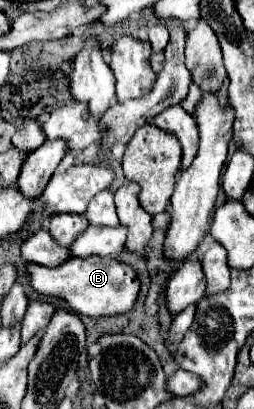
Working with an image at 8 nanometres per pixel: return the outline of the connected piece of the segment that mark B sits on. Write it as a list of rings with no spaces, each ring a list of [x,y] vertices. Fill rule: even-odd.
[[[69,258],[55,268],[25,264],[27,280],[31,288],[43,296],[55,296],[85,316],[113,316],[129,312],[139,294],[139,280],[131,266],[117,262],[115,258]]]

